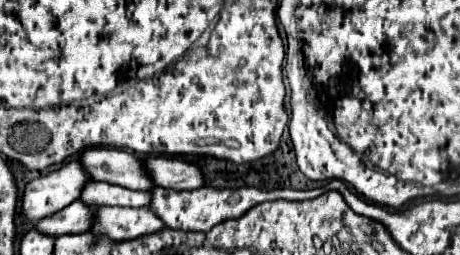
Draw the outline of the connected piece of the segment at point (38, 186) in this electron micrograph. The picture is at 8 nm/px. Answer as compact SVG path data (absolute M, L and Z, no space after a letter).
M79 160L65 164L63 168L49 172L27 184L23 196L23 214L37 222L41 218L53 216L61 208L79 200L83 188L93 178L85 172Z

